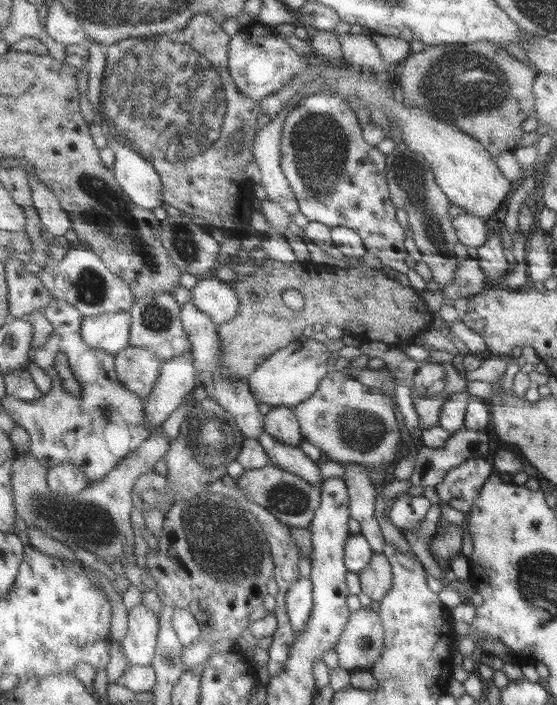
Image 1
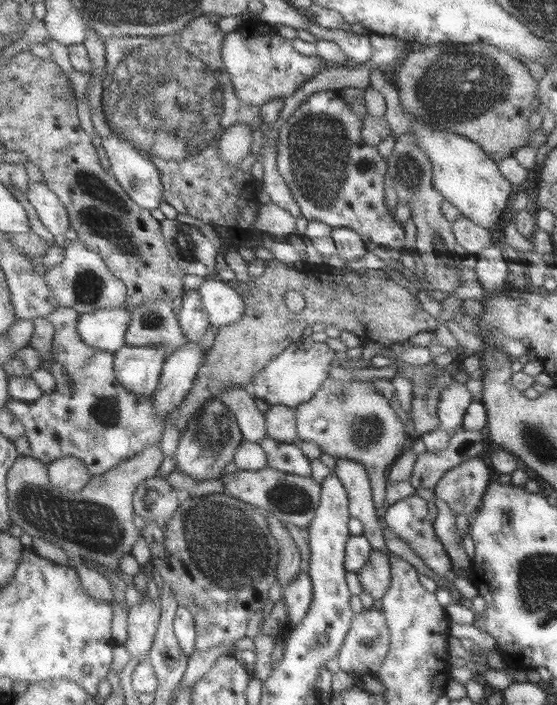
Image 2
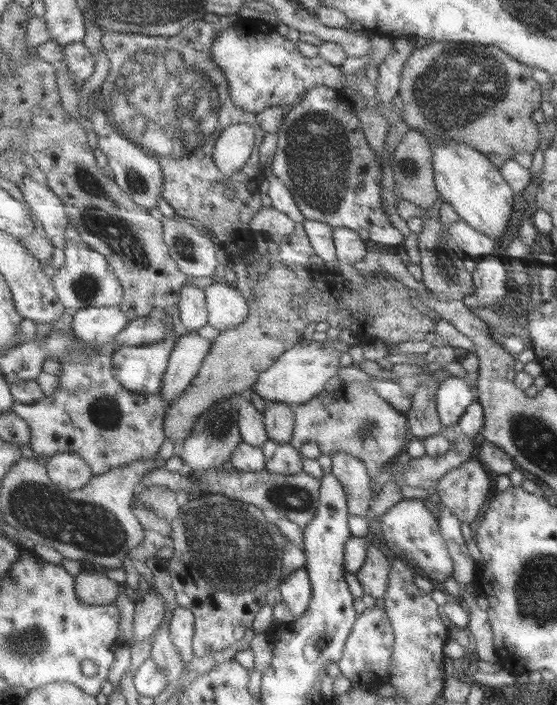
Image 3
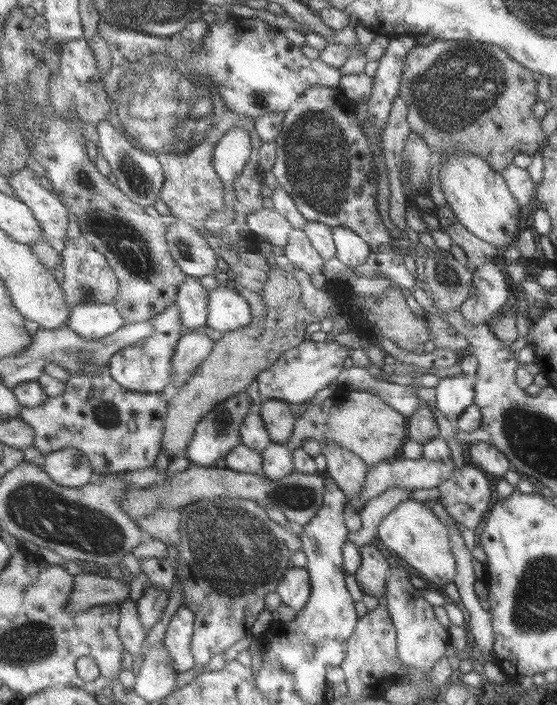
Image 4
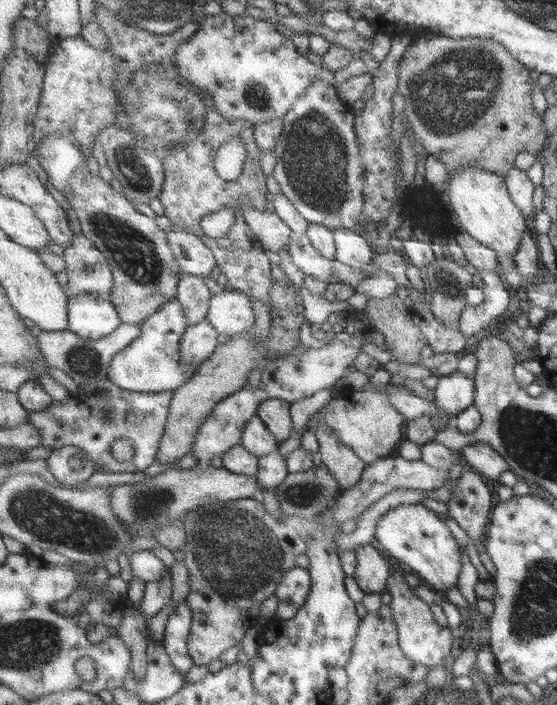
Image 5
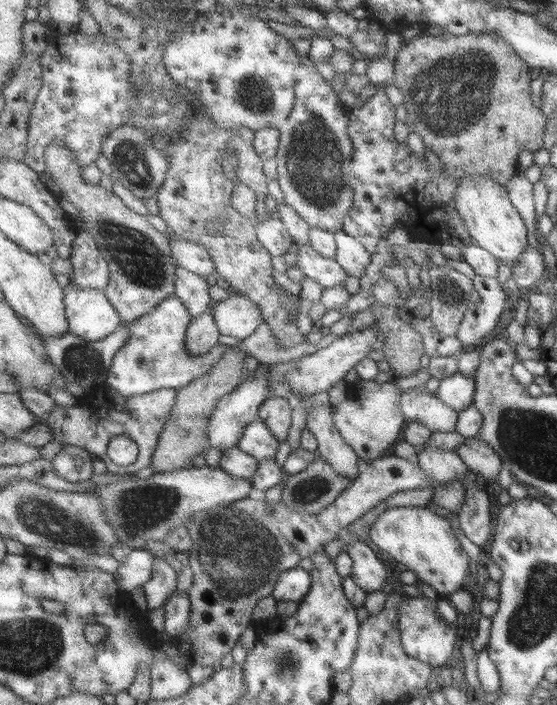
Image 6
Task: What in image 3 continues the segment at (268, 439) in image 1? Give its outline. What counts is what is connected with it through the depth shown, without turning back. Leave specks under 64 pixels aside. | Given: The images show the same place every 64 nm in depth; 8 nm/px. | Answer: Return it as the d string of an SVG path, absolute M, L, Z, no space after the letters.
M269 440L262 447L266 455L267 470L284 475L295 475L303 472L302 453L295 446L280 444Z

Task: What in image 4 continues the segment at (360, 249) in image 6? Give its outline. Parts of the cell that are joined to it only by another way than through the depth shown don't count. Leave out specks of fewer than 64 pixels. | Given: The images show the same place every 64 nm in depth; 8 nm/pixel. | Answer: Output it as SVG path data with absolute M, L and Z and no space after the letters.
M347 227L334 229L334 240L337 246L336 258L341 259L349 266L358 267L367 262L371 256L370 244L359 233Z

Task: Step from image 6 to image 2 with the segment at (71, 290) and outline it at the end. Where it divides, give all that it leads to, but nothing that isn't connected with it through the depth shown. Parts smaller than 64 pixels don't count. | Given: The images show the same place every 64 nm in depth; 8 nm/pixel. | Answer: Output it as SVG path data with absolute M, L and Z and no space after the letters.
M104 308L83 314L78 328L88 346L115 354L126 346L131 322L127 308Z

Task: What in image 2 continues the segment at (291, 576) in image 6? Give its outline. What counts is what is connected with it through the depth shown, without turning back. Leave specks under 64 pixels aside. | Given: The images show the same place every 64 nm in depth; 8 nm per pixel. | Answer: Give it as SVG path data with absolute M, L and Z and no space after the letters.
M301 572L299 578L288 588L283 588L281 593L282 599L288 606L290 625L301 624L303 618L309 614L314 600L314 582L310 573Z

